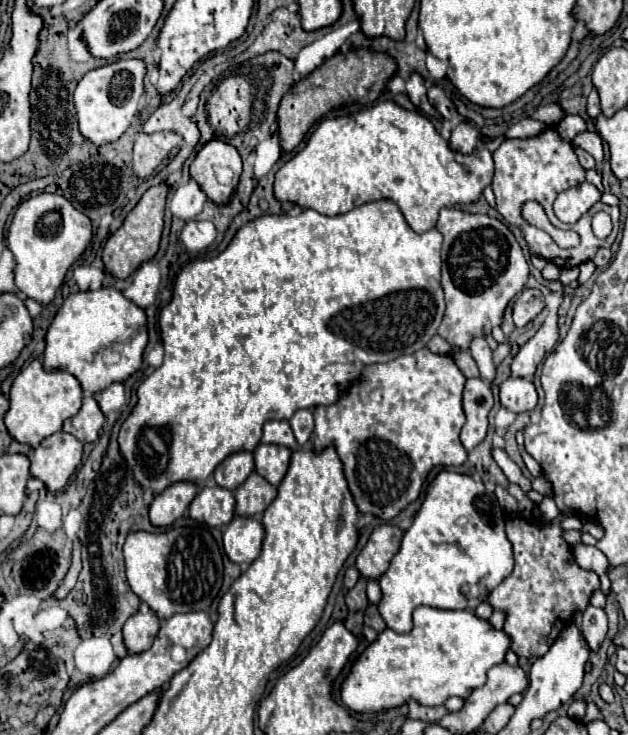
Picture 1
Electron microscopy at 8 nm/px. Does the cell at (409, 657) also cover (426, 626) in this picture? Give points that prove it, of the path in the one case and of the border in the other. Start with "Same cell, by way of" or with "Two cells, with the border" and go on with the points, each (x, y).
Same cell, by way of (434, 652)

